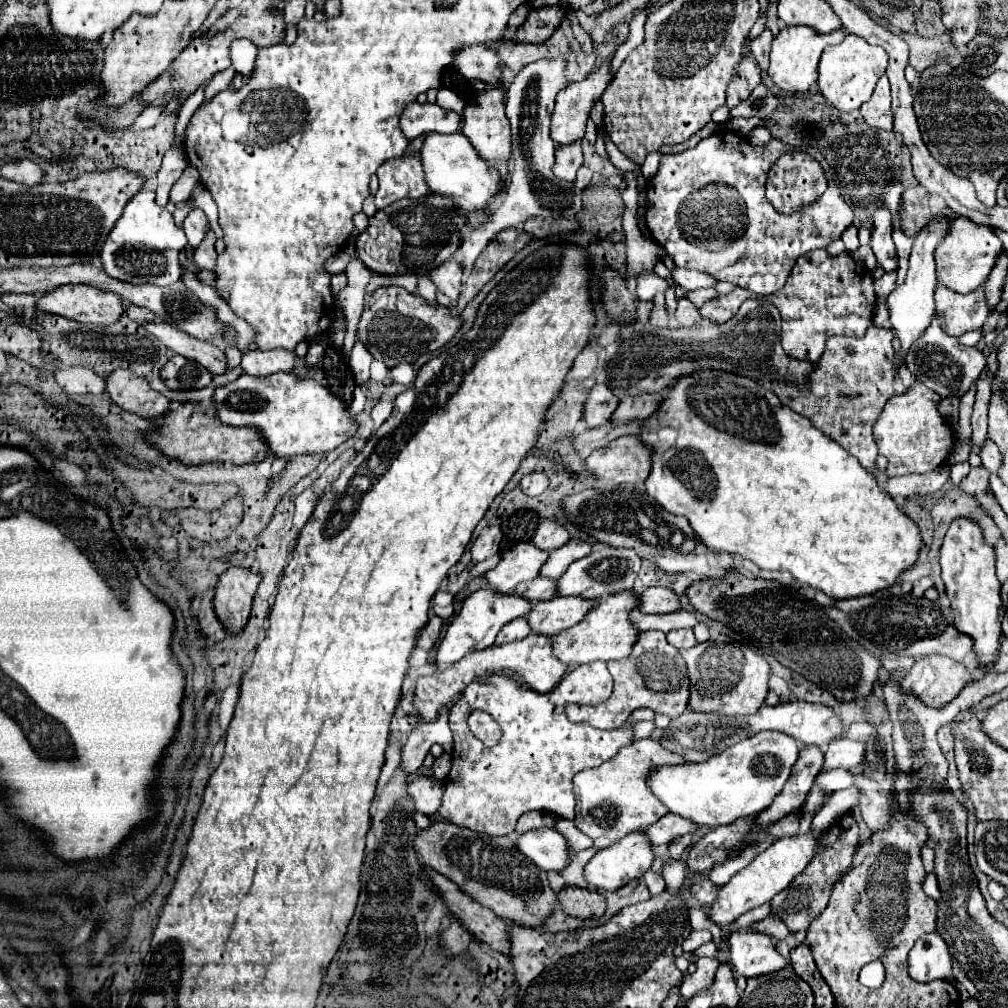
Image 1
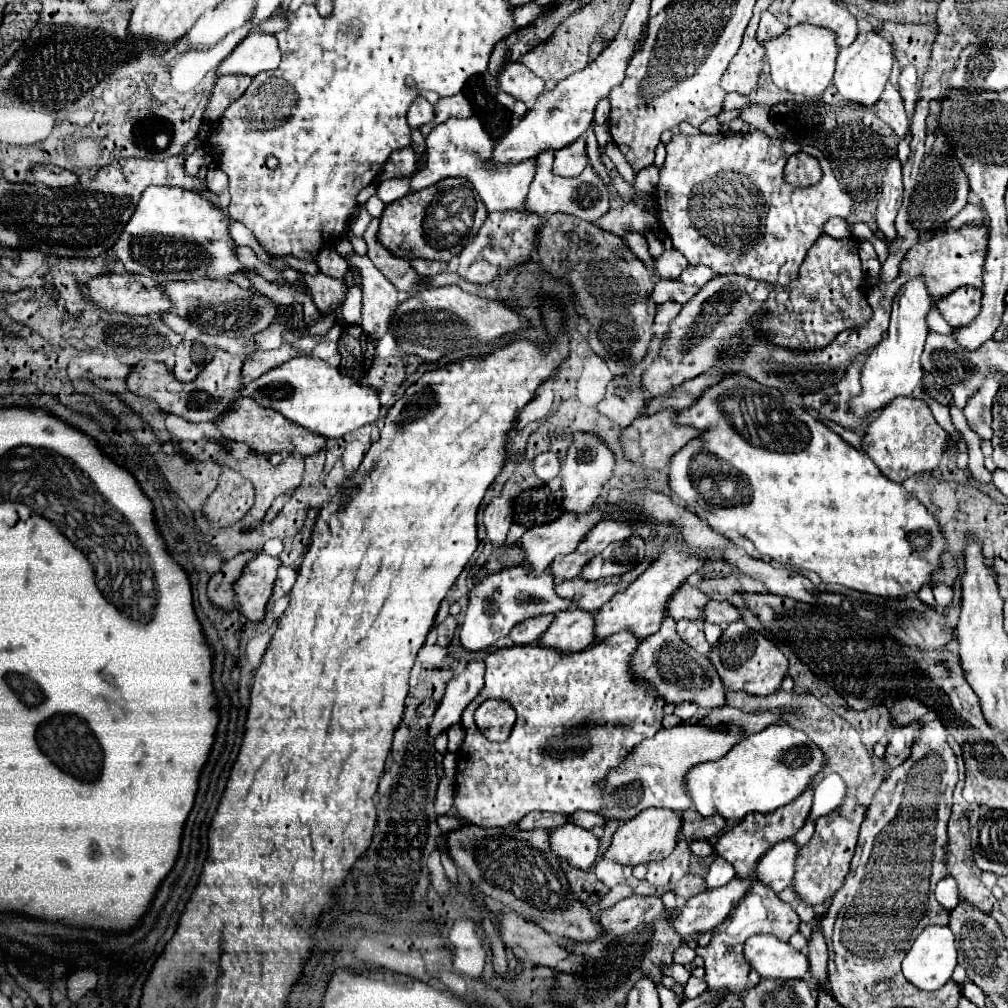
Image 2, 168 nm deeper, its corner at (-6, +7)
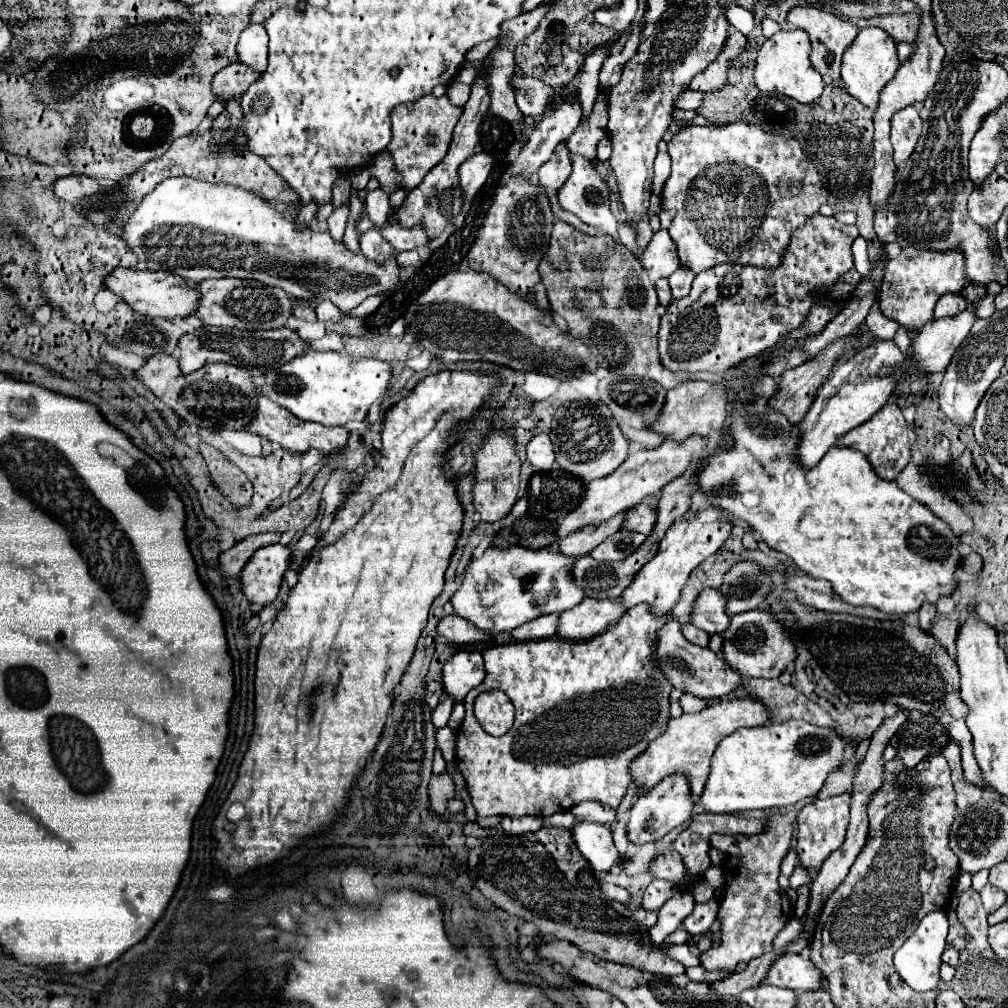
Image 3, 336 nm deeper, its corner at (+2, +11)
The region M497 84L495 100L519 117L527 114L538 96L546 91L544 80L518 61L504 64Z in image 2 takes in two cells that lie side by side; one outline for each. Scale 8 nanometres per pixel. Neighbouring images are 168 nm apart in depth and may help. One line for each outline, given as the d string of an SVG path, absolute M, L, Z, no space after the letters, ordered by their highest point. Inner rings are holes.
M518 61L504 64L497 84L498 90L523 101L529 107L534 105L538 96L546 91L544 80Z
M498 90L498 92L494 95L495 100L499 102L502 106L505 106L510 112L515 113L519 117L523 117L529 111L529 106L523 103L521 100L517 100L513 98L513 96L508 95L506 92L502 90Z

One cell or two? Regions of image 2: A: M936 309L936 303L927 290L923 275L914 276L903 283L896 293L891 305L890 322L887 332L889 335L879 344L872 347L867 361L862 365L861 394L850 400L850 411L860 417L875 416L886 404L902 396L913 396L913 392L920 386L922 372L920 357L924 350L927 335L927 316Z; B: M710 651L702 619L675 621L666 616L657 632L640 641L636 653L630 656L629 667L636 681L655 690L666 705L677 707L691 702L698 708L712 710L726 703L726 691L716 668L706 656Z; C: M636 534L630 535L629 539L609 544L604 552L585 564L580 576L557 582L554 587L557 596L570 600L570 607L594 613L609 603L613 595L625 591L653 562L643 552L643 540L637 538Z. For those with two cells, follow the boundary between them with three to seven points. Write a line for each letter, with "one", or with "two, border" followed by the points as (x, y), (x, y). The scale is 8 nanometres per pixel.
A: one
B: two, border (676, 621), (676, 633), (691, 647), (705, 655)
C: two, border (647, 557), (621, 575), (601, 577), (593, 580), (586, 580), (579, 576)

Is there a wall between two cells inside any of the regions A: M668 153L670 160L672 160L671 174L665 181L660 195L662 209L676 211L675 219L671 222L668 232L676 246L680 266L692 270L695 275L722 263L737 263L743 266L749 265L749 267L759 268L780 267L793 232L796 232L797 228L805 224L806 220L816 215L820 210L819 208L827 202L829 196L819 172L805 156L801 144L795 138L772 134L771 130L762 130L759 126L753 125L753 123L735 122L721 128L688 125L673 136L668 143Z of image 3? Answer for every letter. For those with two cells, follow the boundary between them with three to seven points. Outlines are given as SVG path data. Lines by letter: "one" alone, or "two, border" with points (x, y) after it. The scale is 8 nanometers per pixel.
A: one

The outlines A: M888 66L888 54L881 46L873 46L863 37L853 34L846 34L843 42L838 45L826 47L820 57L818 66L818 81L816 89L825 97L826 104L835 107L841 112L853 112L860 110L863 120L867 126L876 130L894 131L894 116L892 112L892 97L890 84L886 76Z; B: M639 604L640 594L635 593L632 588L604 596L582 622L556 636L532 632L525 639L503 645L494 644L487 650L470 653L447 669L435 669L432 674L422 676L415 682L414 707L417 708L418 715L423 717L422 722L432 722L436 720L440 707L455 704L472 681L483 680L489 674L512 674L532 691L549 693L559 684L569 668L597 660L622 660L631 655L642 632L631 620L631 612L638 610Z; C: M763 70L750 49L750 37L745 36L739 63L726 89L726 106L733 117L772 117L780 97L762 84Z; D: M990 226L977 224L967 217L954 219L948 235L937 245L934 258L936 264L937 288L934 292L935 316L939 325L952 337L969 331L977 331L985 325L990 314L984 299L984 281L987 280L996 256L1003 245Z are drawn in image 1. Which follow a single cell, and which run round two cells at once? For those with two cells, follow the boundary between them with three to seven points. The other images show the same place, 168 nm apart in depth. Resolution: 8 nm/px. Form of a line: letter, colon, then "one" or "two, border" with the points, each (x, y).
A: two, border (885, 74), (878, 80), (869, 98), (860, 109)
B: two, border (552, 636), (554, 654), (569, 667)
C: two, border (761, 84), (746, 98), (730, 108)
D: two, border (982, 285), (967, 293), (956, 292), (942, 285), (938, 286)

